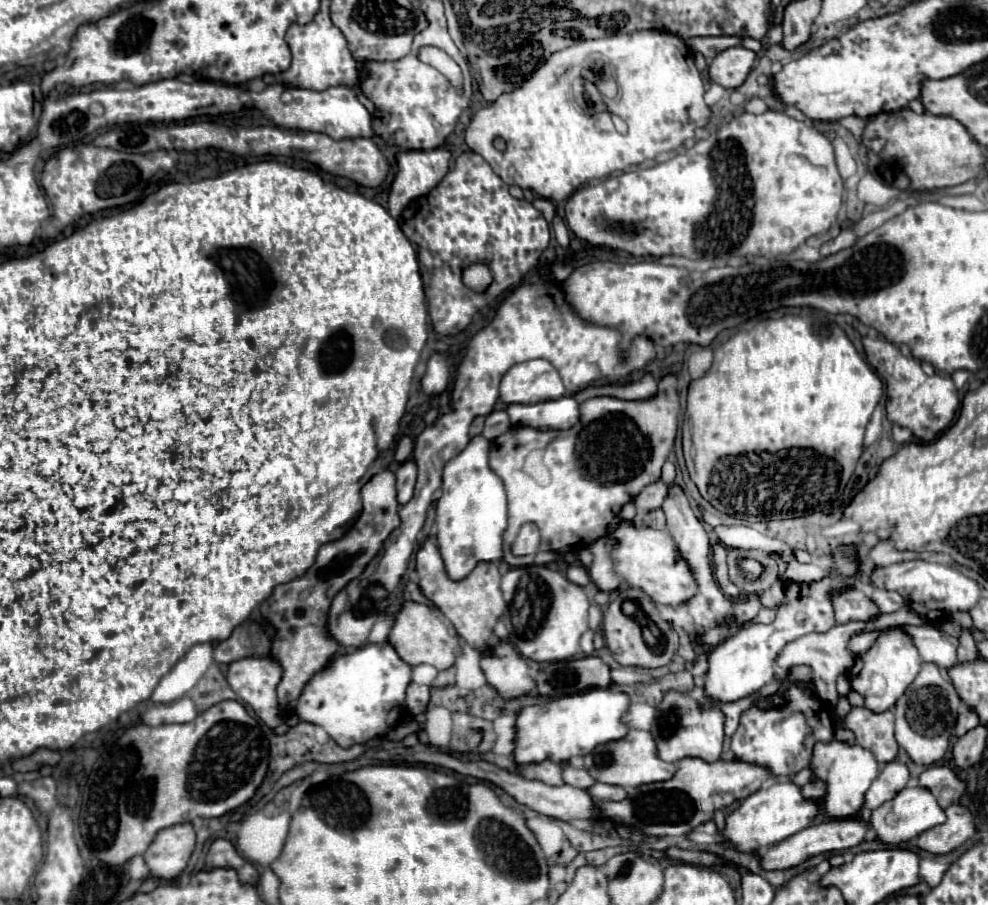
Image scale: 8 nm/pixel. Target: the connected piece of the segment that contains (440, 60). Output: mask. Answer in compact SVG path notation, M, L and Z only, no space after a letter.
M423 47L421 53L419 53L419 59L423 63L429 63L435 69L439 69L457 89L461 89L461 83L463 83L461 69L459 69L459 65L445 51L441 51L437 47Z

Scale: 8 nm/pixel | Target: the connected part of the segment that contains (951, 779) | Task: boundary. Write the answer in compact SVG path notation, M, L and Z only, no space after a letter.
M943 765L927 767L919 777L919 785L927 787L937 797L937 803L943 809L947 809L951 803L959 801L967 789L967 781L961 779L955 769L943 767Z

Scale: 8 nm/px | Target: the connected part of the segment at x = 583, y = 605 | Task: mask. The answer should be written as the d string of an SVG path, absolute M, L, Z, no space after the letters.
M527 565L527 567L513 567L501 577L501 591L511 611L511 635L509 643L519 649L519 653L533 661L565 661L579 653L579 639L589 629L587 627L587 609L589 599L583 587L571 583L565 575L557 569L547 565Z

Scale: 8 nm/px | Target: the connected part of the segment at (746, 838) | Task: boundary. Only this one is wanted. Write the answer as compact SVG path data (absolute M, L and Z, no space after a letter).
M777 781L771 787L763 787L749 795L739 809L735 809L725 823L721 835L739 851L759 851L765 845L779 843L789 835L805 829L819 815L819 801L805 799L801 789L791 781Z

